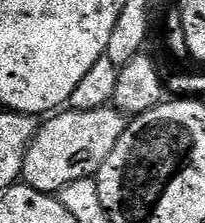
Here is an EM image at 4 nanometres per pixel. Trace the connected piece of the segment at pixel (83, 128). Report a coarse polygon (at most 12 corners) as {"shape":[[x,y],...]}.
{"shape":[[107,107],[47,116],[21,180],[61,194],[93,178],[127,118]]}

